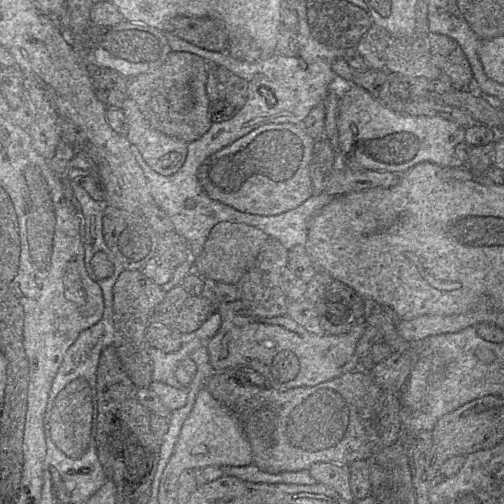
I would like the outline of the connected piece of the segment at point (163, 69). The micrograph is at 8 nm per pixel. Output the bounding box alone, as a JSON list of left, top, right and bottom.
[127,51,211,143]

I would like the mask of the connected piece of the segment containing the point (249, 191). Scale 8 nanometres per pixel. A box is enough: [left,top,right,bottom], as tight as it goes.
[197,124,315,214]

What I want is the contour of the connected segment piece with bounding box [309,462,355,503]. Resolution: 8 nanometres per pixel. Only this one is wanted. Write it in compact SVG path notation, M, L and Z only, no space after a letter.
M318 462L310 466L309 473L317 483L332 488L345 501L354 503L355 499L350 489L348 465Z

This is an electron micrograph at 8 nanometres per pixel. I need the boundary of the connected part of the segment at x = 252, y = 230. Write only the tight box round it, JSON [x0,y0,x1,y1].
[193,222,269,284]

